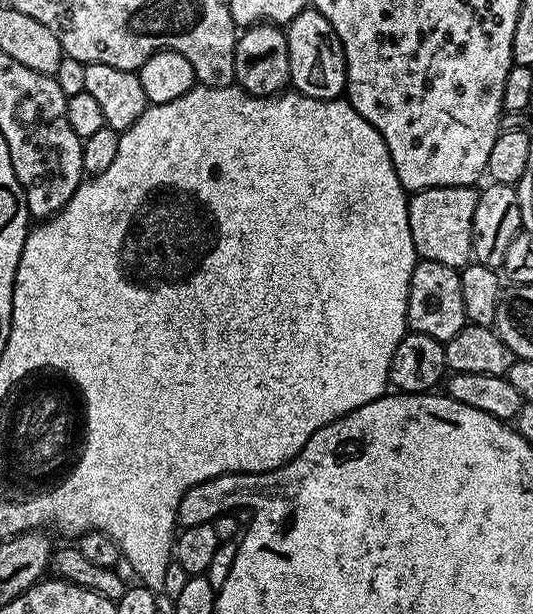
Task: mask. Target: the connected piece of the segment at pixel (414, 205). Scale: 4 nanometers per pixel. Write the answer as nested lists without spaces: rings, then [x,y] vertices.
[[[431,186],[428,190],[415,191],[408,200],[408,223],[417,255],[426,262],[437,262],[457,268],[469,265],[473,261],[474,208],[478,208],[476,186]]]

